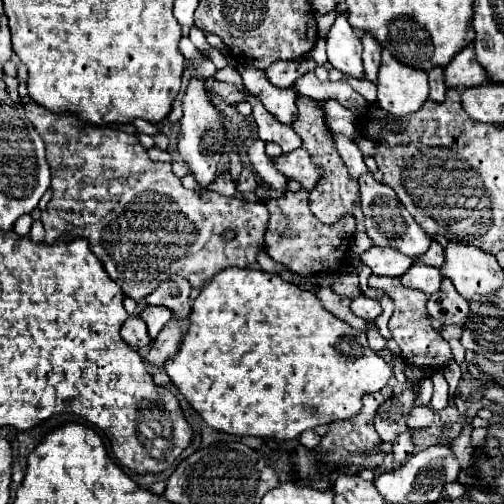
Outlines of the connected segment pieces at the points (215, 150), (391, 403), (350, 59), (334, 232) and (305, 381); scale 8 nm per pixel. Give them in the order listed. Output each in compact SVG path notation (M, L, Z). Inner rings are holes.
M192 79L186 95L182 99L182 107L184 107L184 115L180 119L180 135L178 135L178 153L180 159L188 165L190 173L196 177L198 185L202 189L208 189L214 179L218 177L218 163L226 151L228 139L226 139L226 131L224 125L220 123L218 111L214 109L214 105L208 99L208 93L204 89L204 81L202 79Z
M410 385L408 389L392 395L378 407L374 417L374 427L382 441L394 441L408 429L406 419L414 405L416 405L416 393L414 385Z
M340 13L336 17L334 25L326 35L326 47L328 47L328 61L332 63L332 67L342 71L344 75L364 77L362 43L360 37L354 35L354 29L350 27L346 15Z
M304 189L298 193L288 191L278 199L270 199L266 201L266 207L270 211L266 247L268 255L274 261L284 263L288 269L300 275L334 273L340 269L342 259L346 257L348 245L352 241L352 233L348 233L348 227L344 223L334 223L334 225L320 223L308 207L308 193Z
M228 267L228 269L220 271L218 275L214 275L212 283L200 291L200 295L194 299L194 305L192 305L190 329L188 329L186 337L182 339L180 349L176 351L176 355L166 361L164 371L168 373L172 383L180 389L180 393L188 399L188 403L202 415L202 419L212 429L232 433L232 435L276 437L276 439L286 439L286 441L300 437L306 429L314 429L314 427L326 425L330 421L350 419L350 417L358 415L358 411L362 409L362 395L366 391L372 393L372 391L382 389L388 383L388 379L392 377L392 367L368 347L366 333L350 327L348 323L340 321L330 311L326 311L322 307L320 299L314 293L304 291L304 289L300 289L298 285L294 285L290 281L284 281L280 275L270 275L262 269L246 269L246 267L244 269Z

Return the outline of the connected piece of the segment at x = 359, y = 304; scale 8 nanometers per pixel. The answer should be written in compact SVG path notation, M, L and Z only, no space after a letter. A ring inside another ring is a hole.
M360 295L356 299L352 299L352 305L350 305L352 313L362 317L362 319L376 319L380 313L382 313L382 307L378 301L374 299L368 299L366 295Z

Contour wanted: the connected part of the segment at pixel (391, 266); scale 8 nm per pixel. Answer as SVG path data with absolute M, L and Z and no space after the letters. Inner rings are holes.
M370 247L360 253L360 261L376 275L390 275L399 278L414 261L392 247Z

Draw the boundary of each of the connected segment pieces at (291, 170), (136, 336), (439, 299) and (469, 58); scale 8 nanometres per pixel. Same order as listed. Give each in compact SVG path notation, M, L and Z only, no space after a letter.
M304 149L272 157L272 163L286 179L296 179L306 191L310 191L310 187L314 187L314 183L318 181L318 169Z
M132 315L132 317L128 317L124 321L124 325L120 329L120 335L122 335L122 339L130 347L142 349L142 347L148 347L150 345L150 337L148 337L148 331L146 331L146 323L138 315Z
M444 277L440 291L430 295L430 299L428 299L428 313L434 319L442 321L444 325L462 327L466 323L466 319L470 317L470 303L466 299L462 299L462 295L458 295L458 291L454 291L454 285L450 283L450 279Z
M472 45L458 51L452 57L452 61L446 65L446 87L460 89L462 85L468 89L468 87L484 85L484 83L490 83L490 77L484 71L484 67L476 61Z

